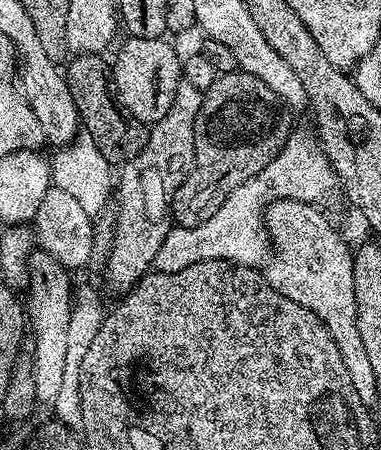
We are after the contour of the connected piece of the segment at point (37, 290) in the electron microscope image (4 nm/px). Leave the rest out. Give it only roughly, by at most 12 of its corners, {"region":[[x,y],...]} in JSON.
{"region":[[29,258],[35,396],[52,408],[75,305],[70,271]]}

